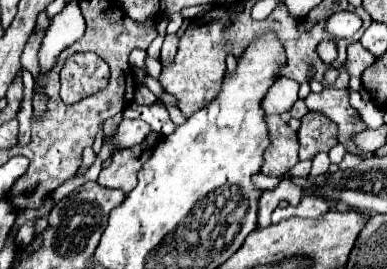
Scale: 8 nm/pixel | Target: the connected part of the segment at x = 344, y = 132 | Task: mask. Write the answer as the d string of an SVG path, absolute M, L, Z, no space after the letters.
M325 88L323 92L310 92L304 100L309 111L321 112L333 122L339 124L339 142L353 154L361 154L365 158L369 158L371 154L363 154L359 152L353 144L351 144L351 136L365 130L365 122L355 118L355 110L349 104L347 98L347 90L335 90L335 88Z

